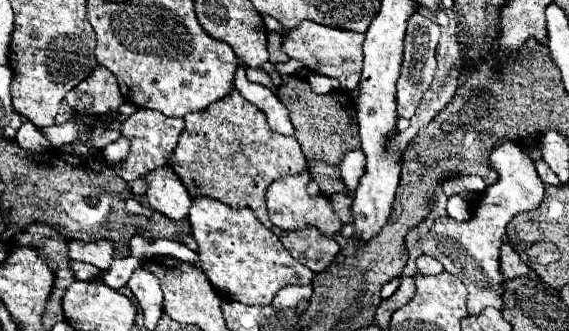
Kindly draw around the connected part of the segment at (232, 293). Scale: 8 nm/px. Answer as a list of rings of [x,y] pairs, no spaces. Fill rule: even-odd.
[[[200,196],[194,198],[188,220],[192,236],[198,242],[202,270],[226,298],[244,304],[270,304],[282,286],[306,286],[316,276],[316,272],[308,270],[288,254],[278,236],[268,230],[252,210],[232,210],[208,196]]]

